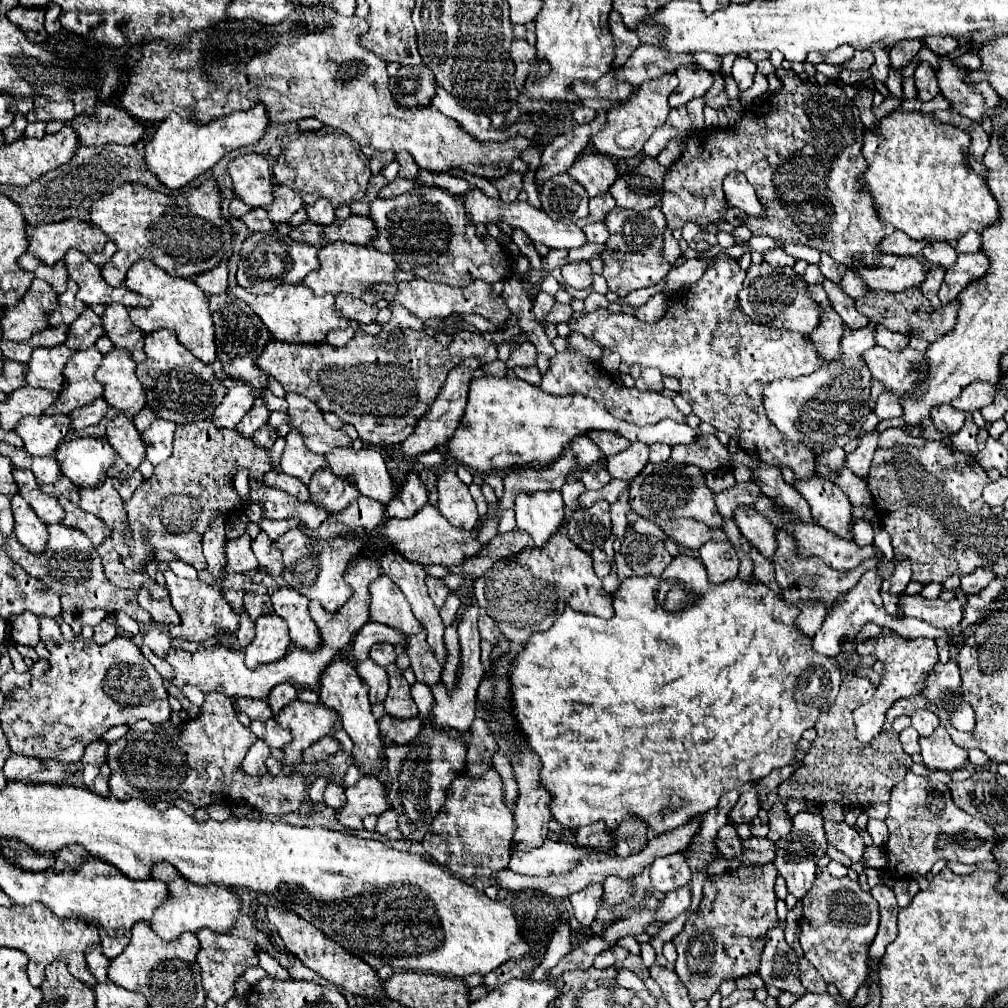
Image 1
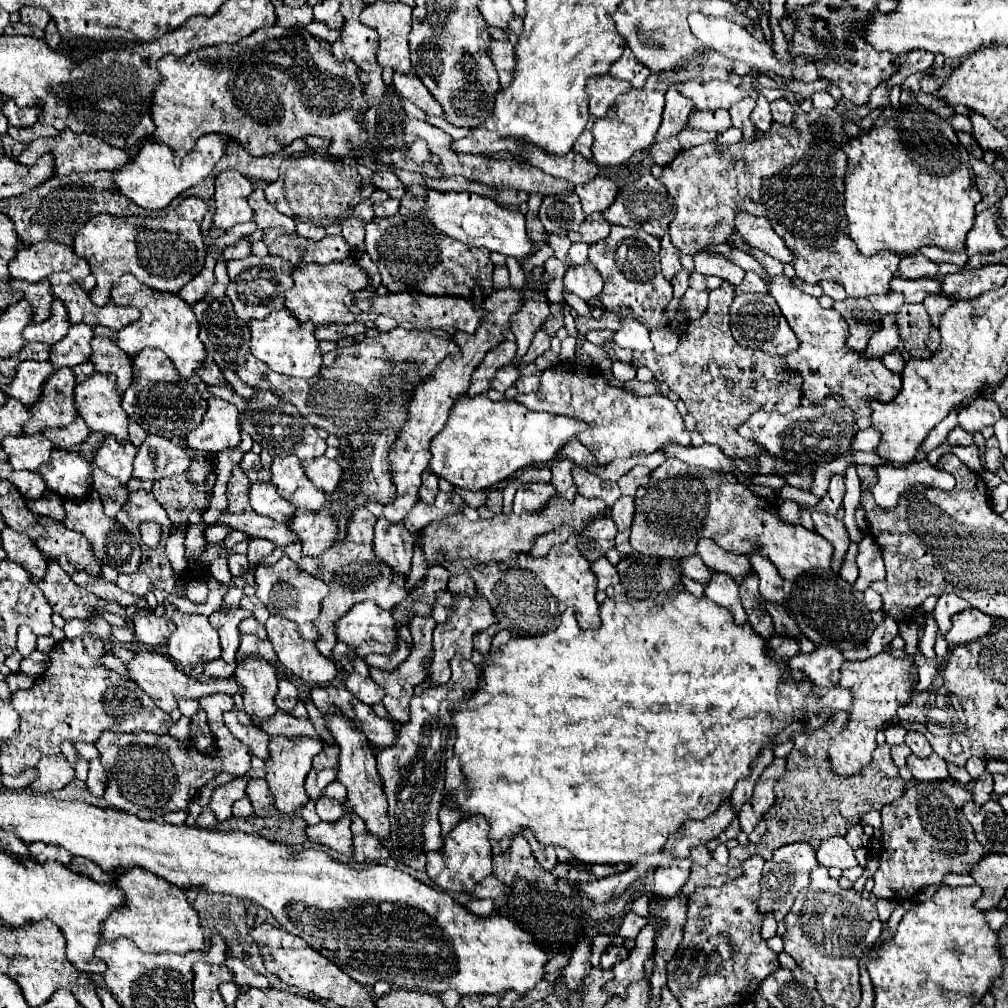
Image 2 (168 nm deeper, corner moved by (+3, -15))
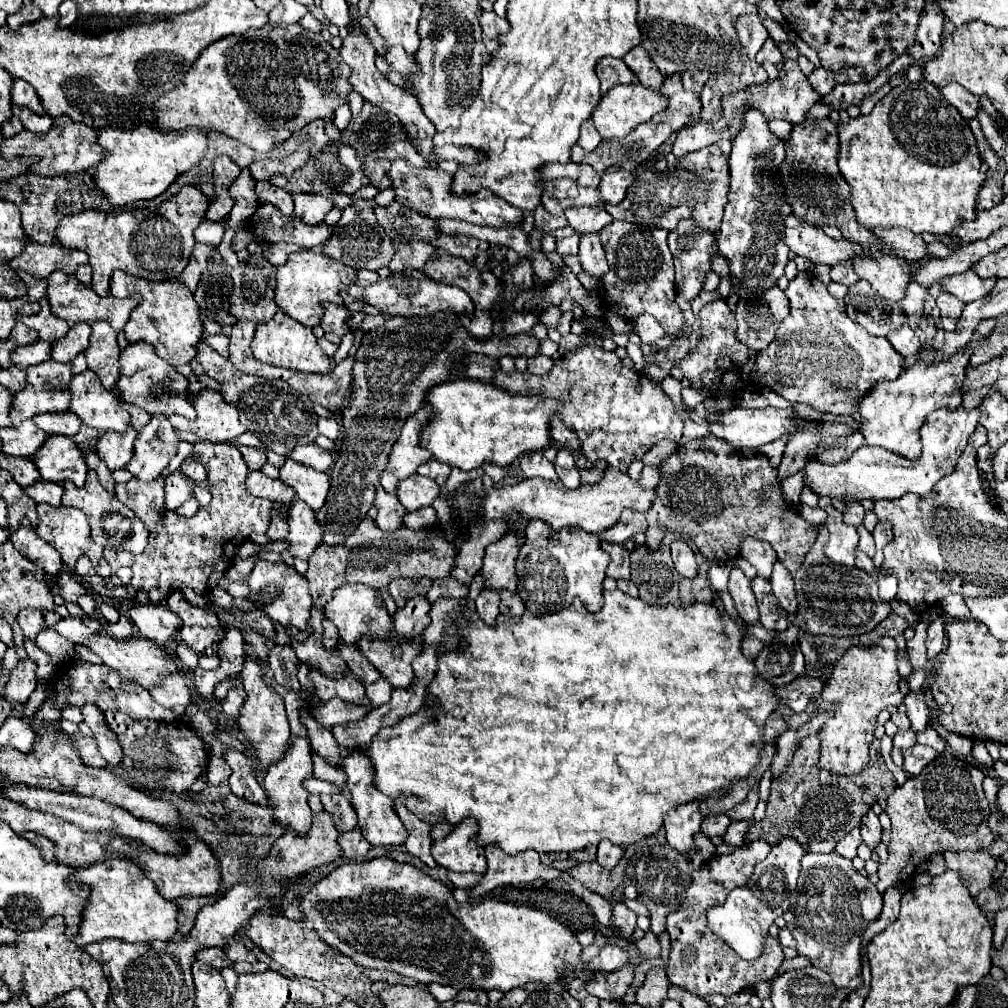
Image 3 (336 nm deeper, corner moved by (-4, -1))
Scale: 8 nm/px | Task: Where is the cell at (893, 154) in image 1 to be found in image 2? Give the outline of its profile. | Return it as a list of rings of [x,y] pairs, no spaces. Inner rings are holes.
[[[905,109],[897,117],[877,121],[869,133],[853,137],[843,151],[849,157],[845,175],[845,213],[849,219],[849,237],[863,255],[879,249],[893,253],[909,253],[923,245],[945,251],[963,251],[965,237],[975,225],[975,205],[981,193],[969,173],[967,149],[957,141],[953,127],[931,111]]]

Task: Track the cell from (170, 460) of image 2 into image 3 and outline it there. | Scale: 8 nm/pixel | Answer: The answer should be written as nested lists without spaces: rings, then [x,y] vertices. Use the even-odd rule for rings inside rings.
[[[152,415],[150,423],[138,431],[134,441],[134,455],[126,469],[142,479],[152,481],[162,475],[170,459],[178,453],[178,437],[166,415]]]

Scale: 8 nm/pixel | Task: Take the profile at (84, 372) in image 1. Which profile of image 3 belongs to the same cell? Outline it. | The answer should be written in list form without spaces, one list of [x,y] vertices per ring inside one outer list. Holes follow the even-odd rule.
[[[48,359],[40,365],[32,365],[28,369],[28,385],[14,393],[12,407],[10,407],[10,421],[12,425],[20,425],[26,419],[32,419],[38,413],[52,413],[52,411],[66,411],[70,403],[70,391],[68,383],[72,379],[70,363],[56,363],[54,359]]]

